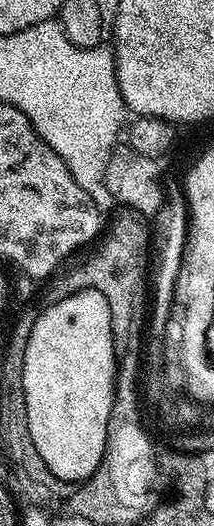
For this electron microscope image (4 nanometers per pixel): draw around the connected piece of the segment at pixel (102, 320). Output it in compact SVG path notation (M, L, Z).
M88 288L74 289L66 298L49 303L53 310L38 320L36 328L31 328L29 358L23 360L23 396L29 397L27 427L31 428L35 452L43 456L43 464L47 464L59 480L77 484L83 476L95 473L98 461L105 456L107 419L111 416L115 393L111 308L105 305L103 292Z

